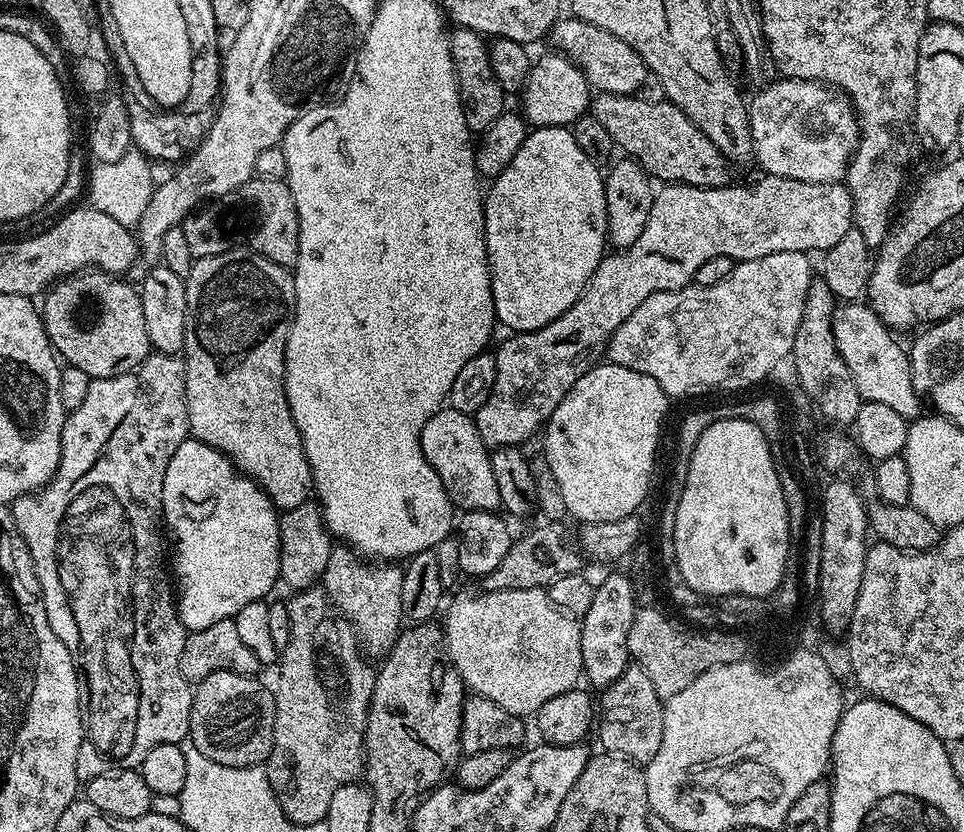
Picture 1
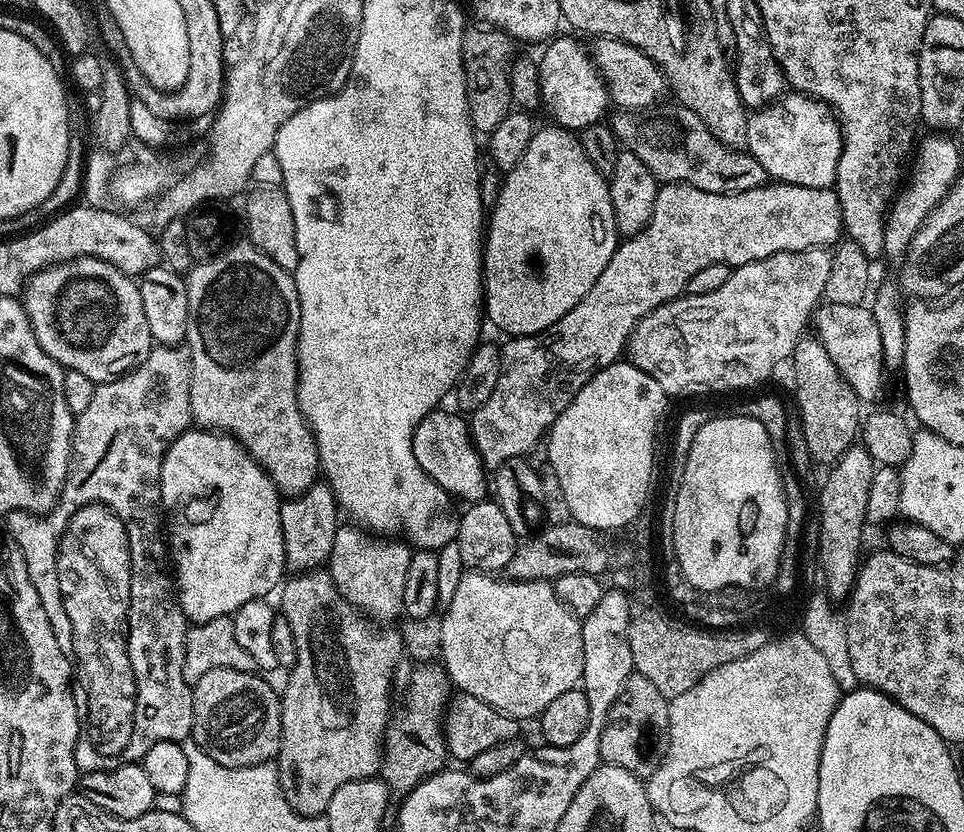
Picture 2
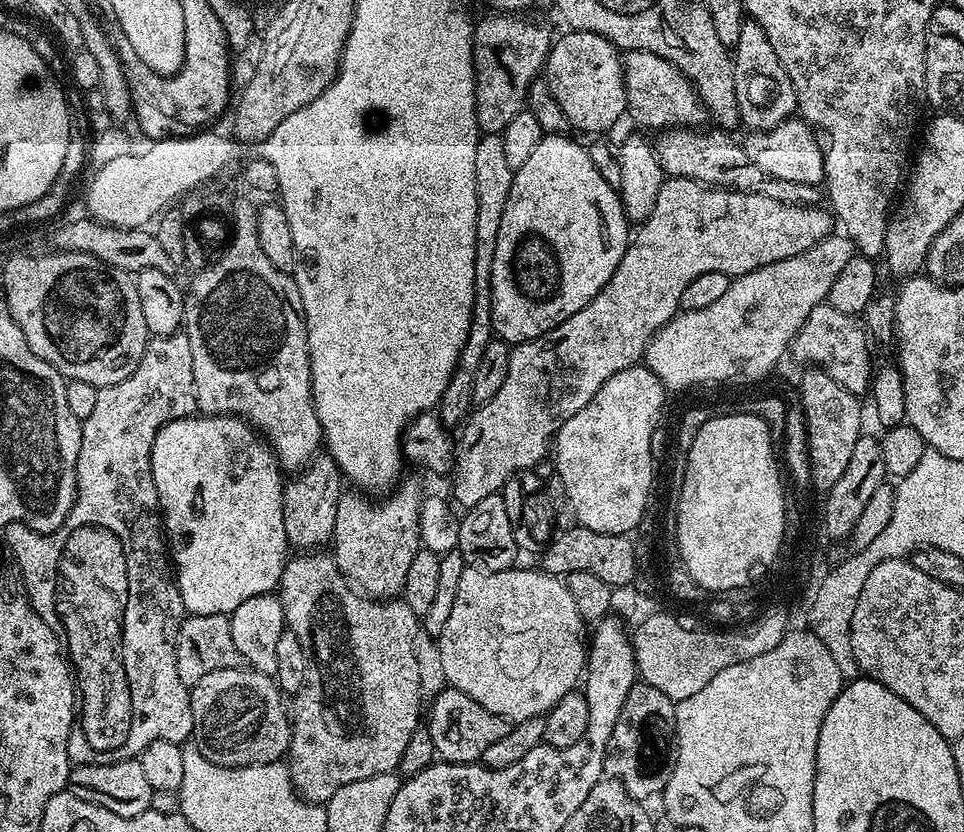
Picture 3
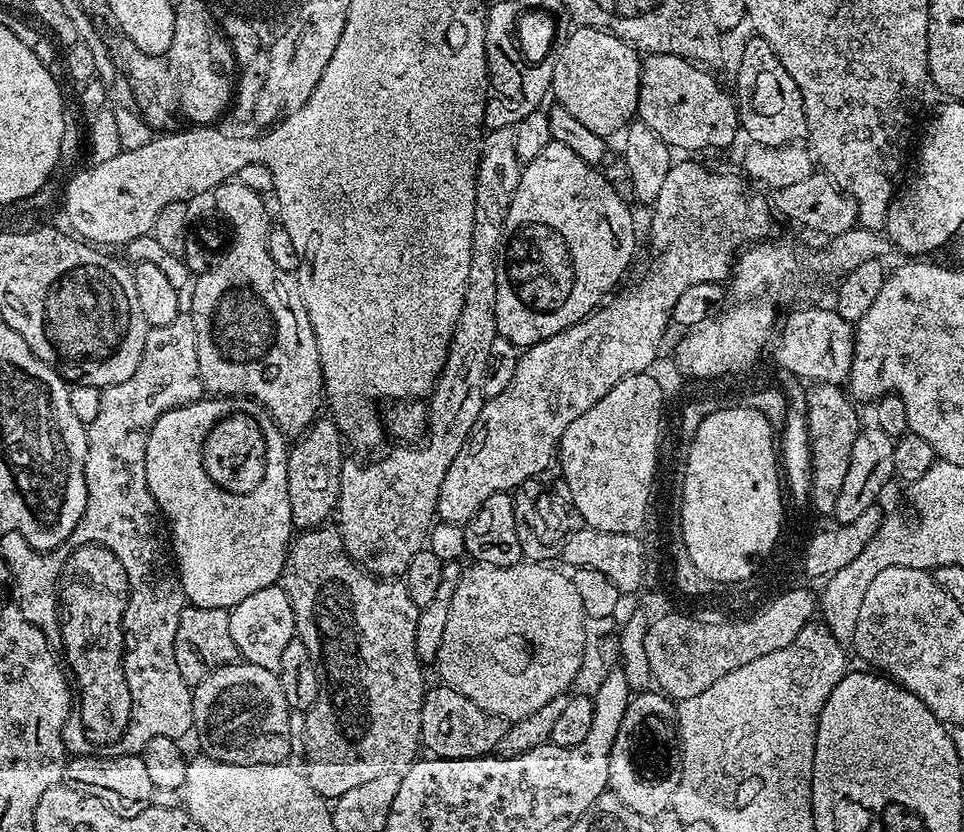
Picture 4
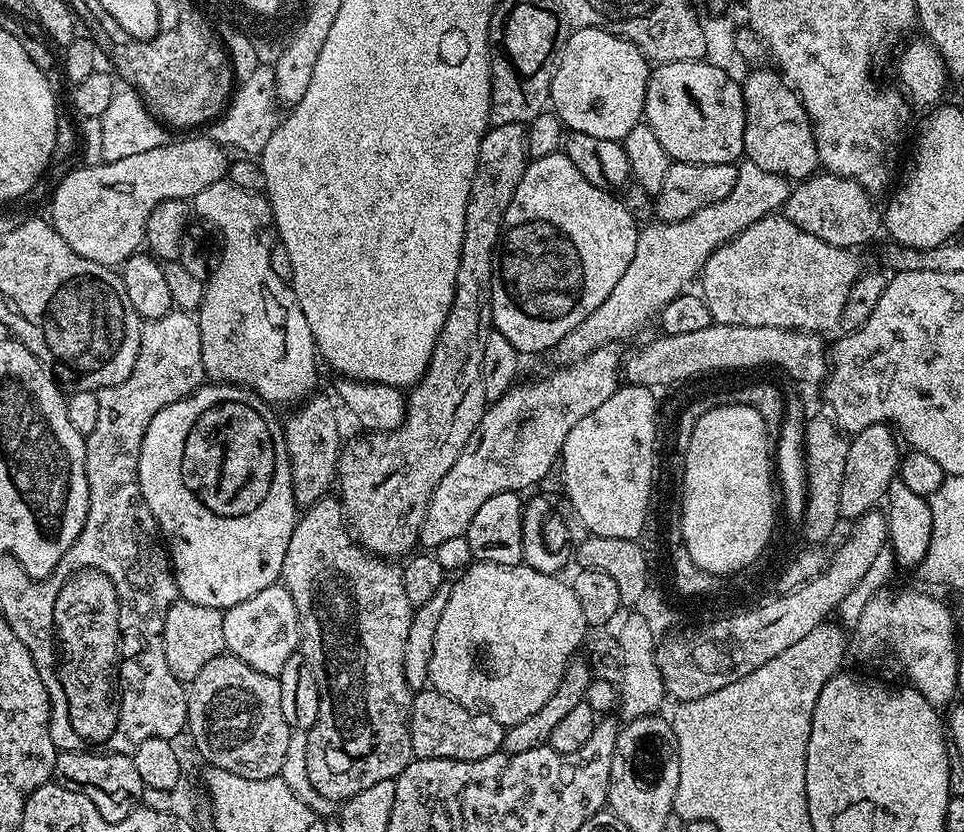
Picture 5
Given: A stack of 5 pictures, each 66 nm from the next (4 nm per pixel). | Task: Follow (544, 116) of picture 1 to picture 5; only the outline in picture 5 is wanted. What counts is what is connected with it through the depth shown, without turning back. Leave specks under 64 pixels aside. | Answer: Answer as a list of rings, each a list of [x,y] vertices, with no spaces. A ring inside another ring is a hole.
[[[578,28],[569,31],[568,40],[560,52],[552,79],[551,111],[560,118],[565,129],[623,142],[626,134],[641,123],[646,102],[646,86],[650,75],[650,64],[644,53],[622,36],[615,36],[601,28]]]

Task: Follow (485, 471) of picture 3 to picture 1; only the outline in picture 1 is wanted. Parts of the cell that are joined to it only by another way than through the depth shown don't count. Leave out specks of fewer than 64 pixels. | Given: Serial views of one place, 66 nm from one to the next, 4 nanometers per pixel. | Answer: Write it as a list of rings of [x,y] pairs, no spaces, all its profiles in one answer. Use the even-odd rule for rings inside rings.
[[[767,174],[761,175],[761,177],[757,184],[752,184],[749,188],[735,188],[735,186],[727,188],[699,188],[698,186],[690,186],[689,184],[681,184],[679,182],[665,183],[661,187],[664,189],[661,192],[659,189],[653,195],[652,205],[650,206],[650,218],[646,218],[646,230],[642,230],[642,234],[638,234],[638,239],[634,241],[634,246],[609,251],[604,259],[600,261],[598,270],[594,270],[586,290],[578,298],[578,302],[574,302],[574,306],[570,306],[570,310],[566,310],[566,314],[554,318],[554,322],[550,322],[550,326],[542,326],[533,332],[518,332],[509,335],[507,337],[509,340],[500,349],[495,349],[494,352],[496,358],[494,390],[490,394],[490,398],[486,398],[486,406],[482,406],[482,410],[474,413],[478,434],[482,434],[482,442],[485,446],[489,450],[502,447],[517,447],[524,440],[530,438],[531,435],[539,433],[547,425],[548,419],[554,414],[554,410],[558,410],[558,402],[562,402],[562,398],[566,398],[566,394],[574,386],[574,382],[578,382],[578,378],[582,378],[582,374],[586,374],[591,368],[595,368],[597,364],[601,363],[608,346],[608,339],[618,330],[618,326],[622,326],[622,322],[626,322],[626,318],[630,318],[630,314],[634,314],[634,310],[638,310],[638,306],[642,306],[642,302],[646,302],[646,298],[650,298],[655,292],[673,292],[676,288],[689,287],[695,281],[698,266],[703,266],[710,258],[725,256],[734,262],[739,262],[762,258],[766,254],[778,254],[779,252],[807,252],[809,254],[817,252],[817,254],[823,254],[827,252],[830,246],[834,246],[834,242],[840,241],[842,234],[846,234],[854,227],[852,196],[843,183],[800,182],[794,178],[782,178],[781,176],[770,176]]]

